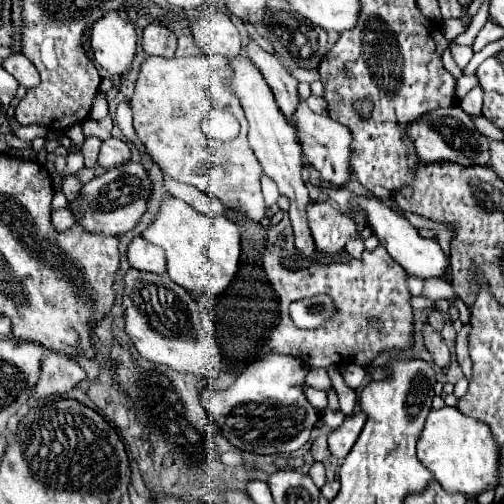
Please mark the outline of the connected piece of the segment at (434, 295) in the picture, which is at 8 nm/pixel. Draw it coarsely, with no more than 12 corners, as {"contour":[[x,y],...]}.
{"contour":[[423,279],[425,299],[455,297],[451,283],[437,279]]}

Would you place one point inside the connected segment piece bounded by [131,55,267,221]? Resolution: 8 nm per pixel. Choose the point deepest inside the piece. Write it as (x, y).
(172, 97)

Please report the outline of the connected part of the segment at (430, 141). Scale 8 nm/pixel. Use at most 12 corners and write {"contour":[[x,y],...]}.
{"contour":[[459,105],[405,135],[423,163],[489,165],[489,139]]}

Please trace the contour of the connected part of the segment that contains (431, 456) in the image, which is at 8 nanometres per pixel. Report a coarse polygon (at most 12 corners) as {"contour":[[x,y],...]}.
{"contour":[[431,409],[419,461],[449,493],[497,485],[489,427]]}

